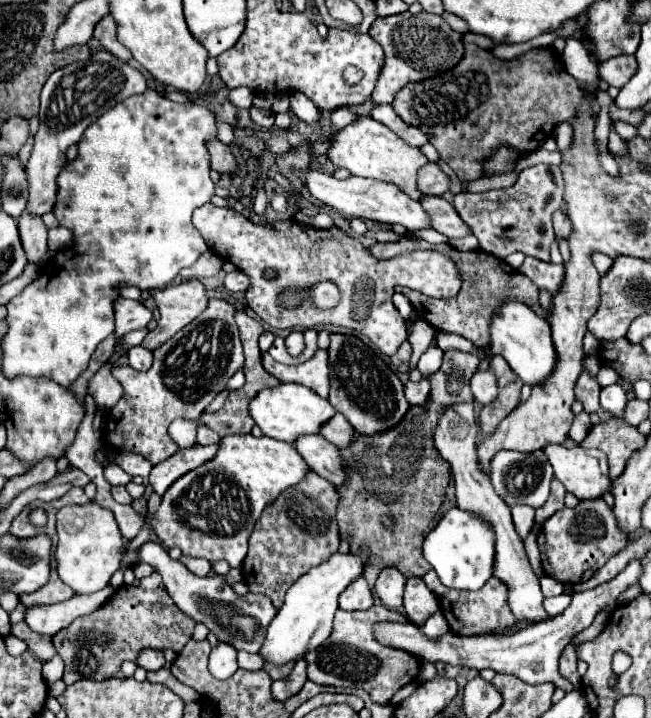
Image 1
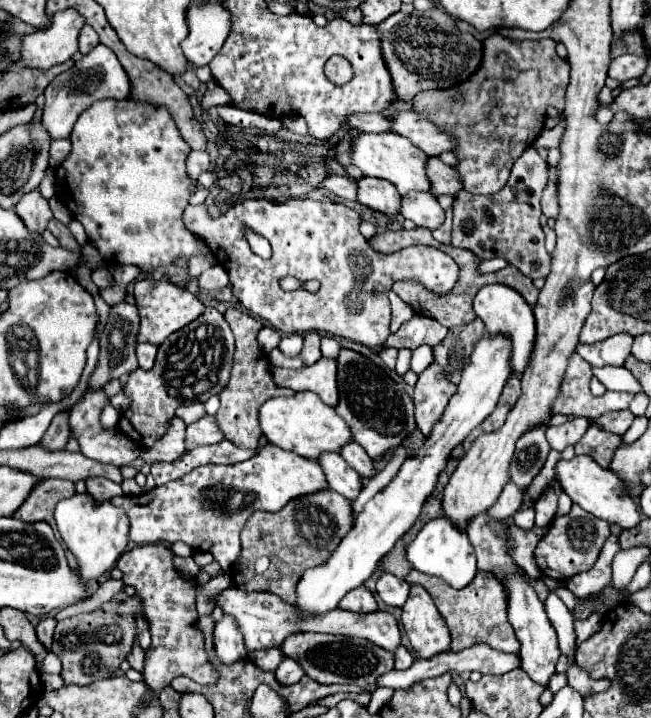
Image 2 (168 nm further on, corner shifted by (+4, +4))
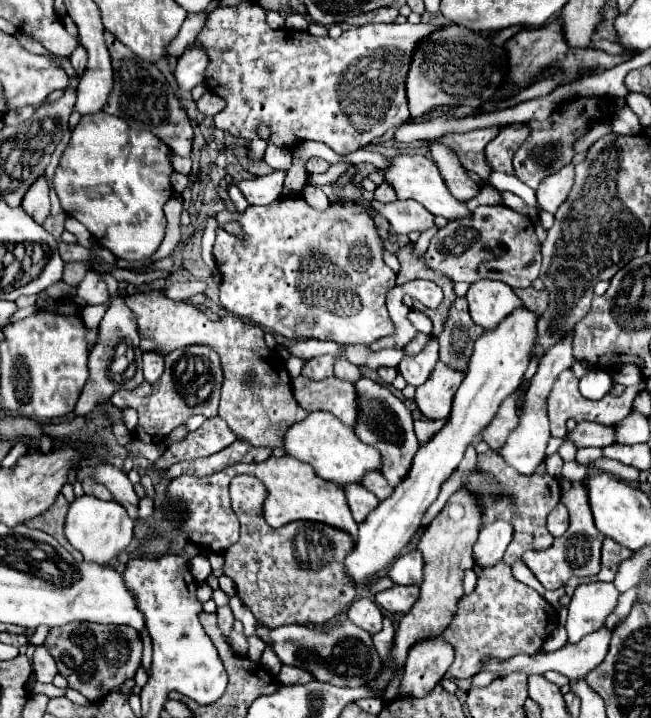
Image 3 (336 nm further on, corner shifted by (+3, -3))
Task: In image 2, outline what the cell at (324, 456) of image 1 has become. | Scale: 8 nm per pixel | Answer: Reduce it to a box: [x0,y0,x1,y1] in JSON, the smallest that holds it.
[319,453,363,501]

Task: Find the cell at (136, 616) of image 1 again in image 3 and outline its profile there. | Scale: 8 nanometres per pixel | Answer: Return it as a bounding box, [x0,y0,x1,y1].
[44,622,142,702]

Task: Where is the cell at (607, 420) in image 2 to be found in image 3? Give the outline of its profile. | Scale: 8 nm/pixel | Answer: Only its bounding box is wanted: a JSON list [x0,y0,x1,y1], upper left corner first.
[566,422,616,446]

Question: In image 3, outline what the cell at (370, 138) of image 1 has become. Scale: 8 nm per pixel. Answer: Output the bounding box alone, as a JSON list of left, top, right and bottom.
[382,154,470,220]

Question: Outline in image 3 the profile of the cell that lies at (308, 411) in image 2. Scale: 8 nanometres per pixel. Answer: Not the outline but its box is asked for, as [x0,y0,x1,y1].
[282,410,380,484]

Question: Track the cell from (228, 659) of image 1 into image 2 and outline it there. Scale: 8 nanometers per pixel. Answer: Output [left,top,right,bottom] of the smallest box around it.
[215,615,249,663]

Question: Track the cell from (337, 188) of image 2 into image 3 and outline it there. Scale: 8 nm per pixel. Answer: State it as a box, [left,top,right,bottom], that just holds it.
[370,200,434,234]

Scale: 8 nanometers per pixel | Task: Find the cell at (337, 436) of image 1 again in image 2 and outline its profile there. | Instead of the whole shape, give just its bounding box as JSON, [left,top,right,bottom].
[341,443,377,479]

